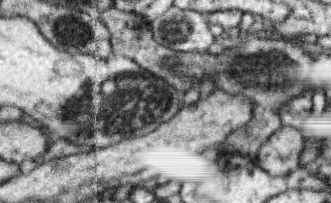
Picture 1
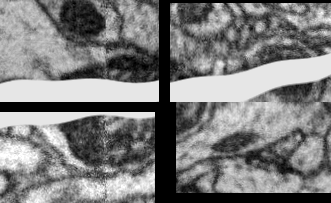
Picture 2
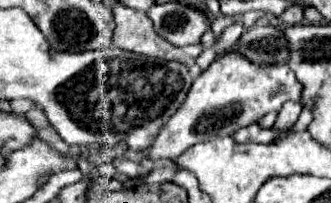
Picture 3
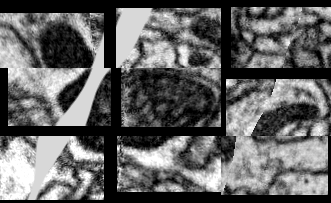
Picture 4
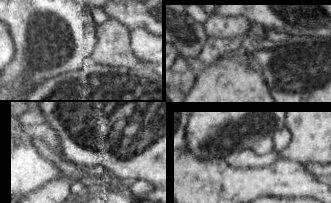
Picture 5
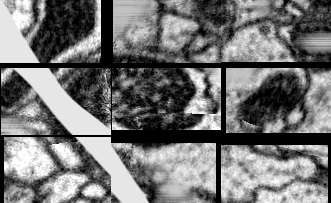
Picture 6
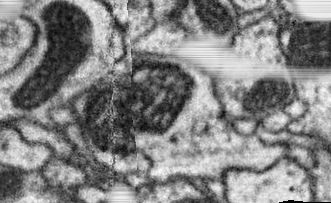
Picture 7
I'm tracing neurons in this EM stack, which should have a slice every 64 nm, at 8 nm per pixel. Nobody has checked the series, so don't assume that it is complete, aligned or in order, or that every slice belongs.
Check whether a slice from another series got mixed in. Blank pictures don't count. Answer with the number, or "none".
none

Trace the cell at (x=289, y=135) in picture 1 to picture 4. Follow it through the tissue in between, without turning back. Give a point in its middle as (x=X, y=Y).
(x=321, y=130)

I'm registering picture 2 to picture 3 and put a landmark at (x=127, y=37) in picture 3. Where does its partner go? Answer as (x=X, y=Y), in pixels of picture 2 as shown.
(x=134, y=33)

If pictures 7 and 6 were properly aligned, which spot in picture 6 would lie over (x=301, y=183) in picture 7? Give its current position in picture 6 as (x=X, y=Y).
(x=317, y=198)

